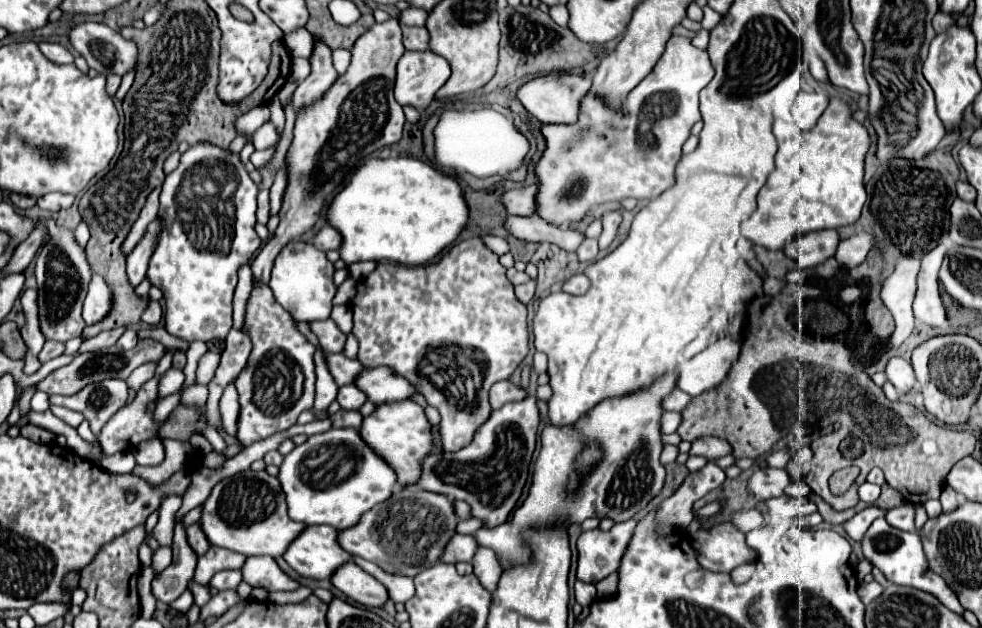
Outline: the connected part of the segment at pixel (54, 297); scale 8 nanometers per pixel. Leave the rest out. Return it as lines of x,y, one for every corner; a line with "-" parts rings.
55,221
47,223
49,239
41,247
37,257
35,275
37,275
37,305
39,305
39,325
43,329
45,339
69,341
79,337
85,323
81,317
81,305
87,293
87,285
91,279
91,267
85,261
85,251
77,245
75,235
67,229
61,229

